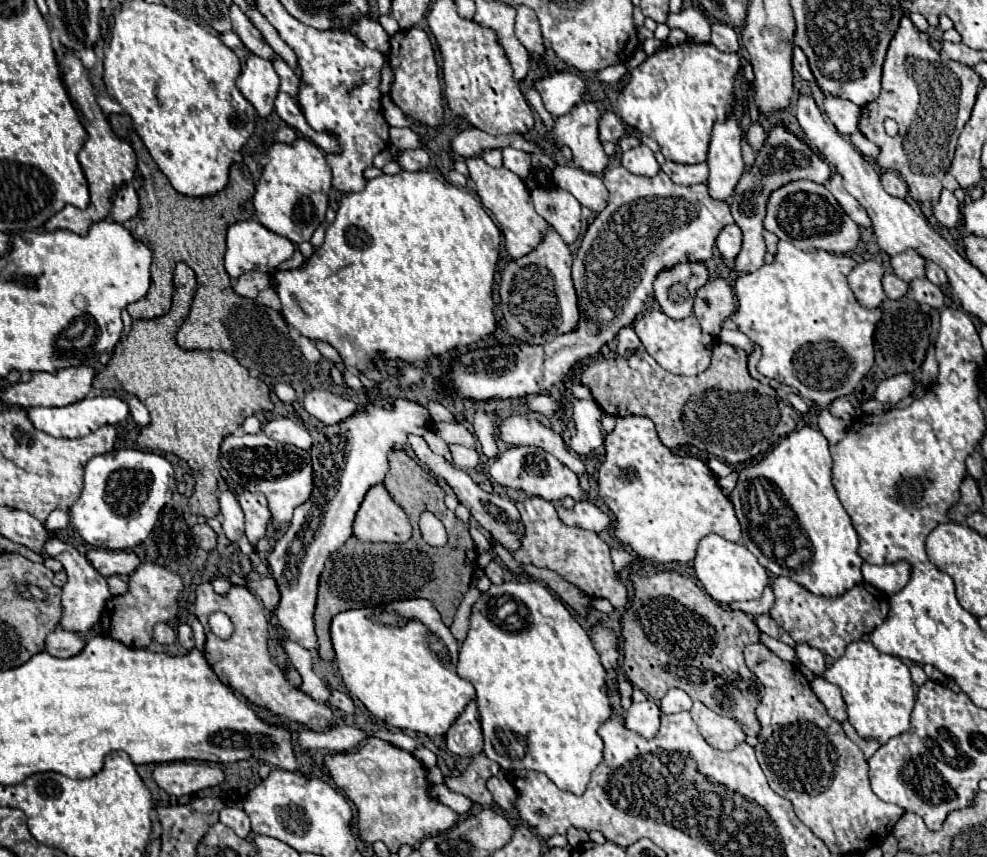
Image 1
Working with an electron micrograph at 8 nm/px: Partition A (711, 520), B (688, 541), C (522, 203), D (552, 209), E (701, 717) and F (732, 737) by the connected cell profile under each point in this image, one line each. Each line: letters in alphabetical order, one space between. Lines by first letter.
A B
C
D
E F

